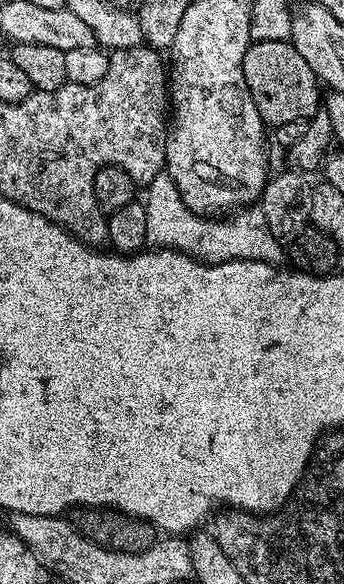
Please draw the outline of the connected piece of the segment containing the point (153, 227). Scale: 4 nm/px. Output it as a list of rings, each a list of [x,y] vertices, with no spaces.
[[[165,172],[151,180],[144,194],[147,243],[150,247],[178,250],[200,262],[259,260],[277,266],[286,261],[286,247],[279,240],[275,240],[275,236],[271,236],[271,227],[267,225],[267,216],[263,216],[260,205],[246,206],[232,211],[228,216],[196,214],[191,212],[191,208],[187,208],[187,204],[183,204],[179,188],[175,188],[175,184]]]

